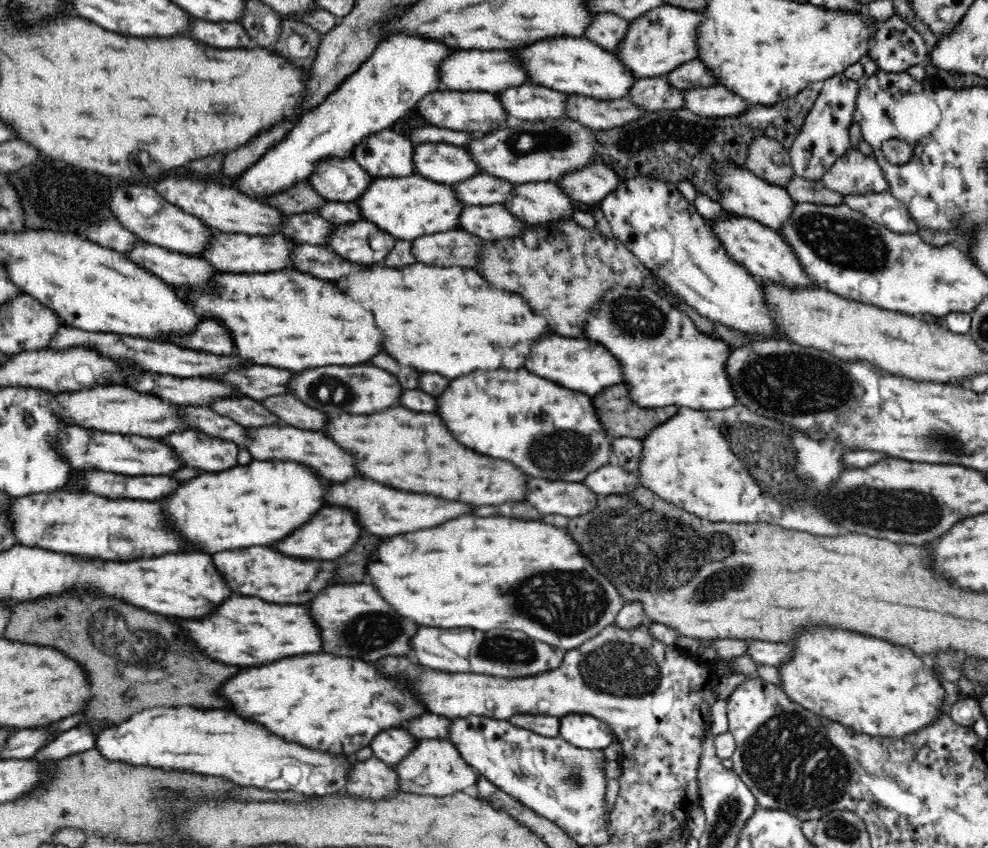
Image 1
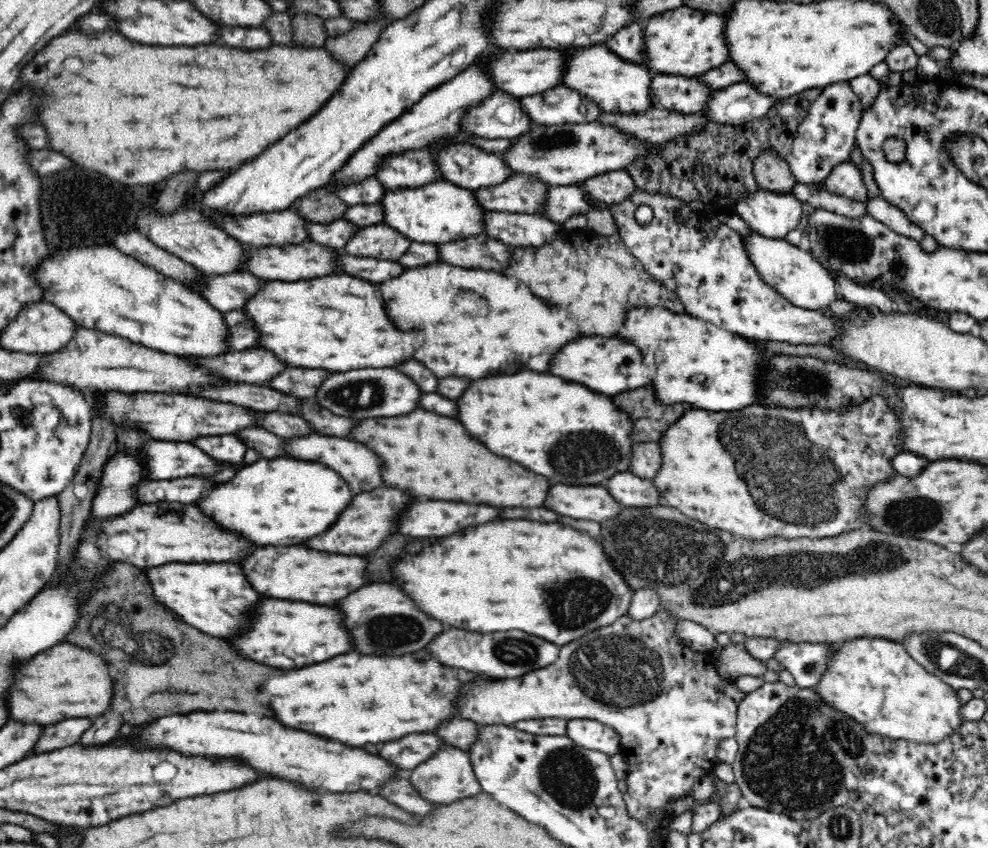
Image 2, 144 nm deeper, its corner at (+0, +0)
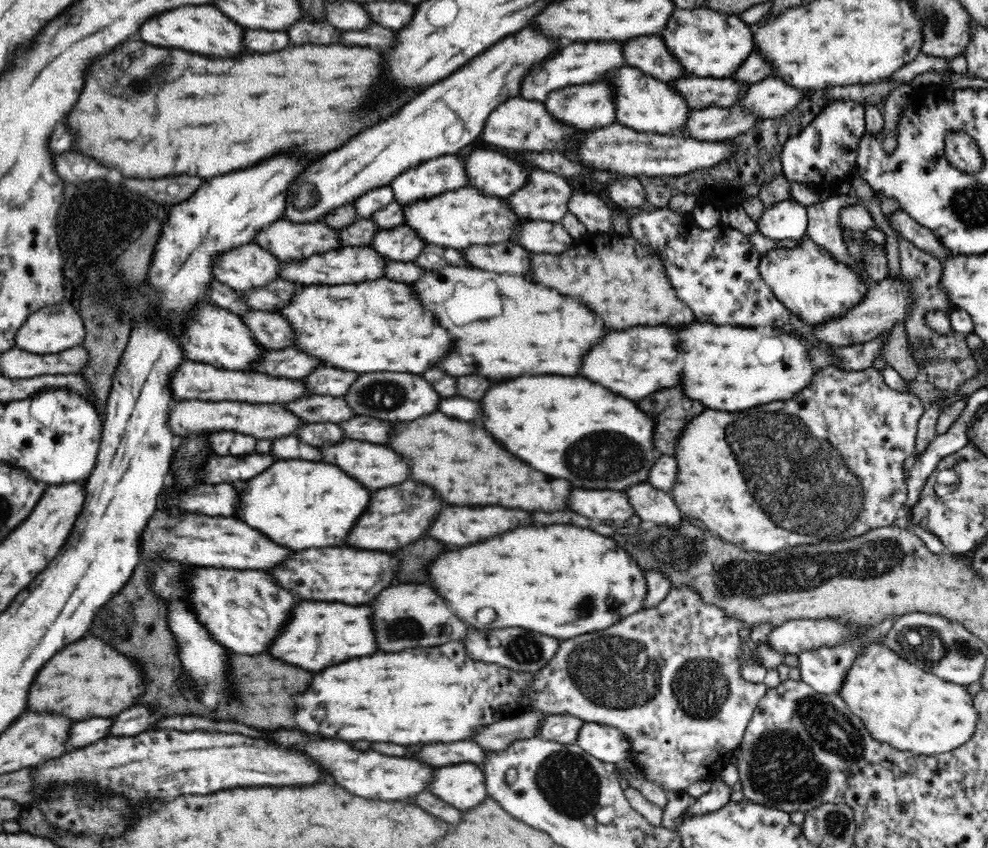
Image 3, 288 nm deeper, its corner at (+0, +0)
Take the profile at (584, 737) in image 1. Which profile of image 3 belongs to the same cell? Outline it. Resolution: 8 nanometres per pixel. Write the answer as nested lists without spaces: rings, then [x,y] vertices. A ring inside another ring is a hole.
[[[584,724],[578,734],[578,746],[590,756],[614,768],[618,762],[630,760],[630,740],[624,732],[606,724]]]

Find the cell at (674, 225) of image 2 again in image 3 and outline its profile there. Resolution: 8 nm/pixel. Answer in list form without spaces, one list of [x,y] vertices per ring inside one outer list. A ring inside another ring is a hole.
[[[644,204],[636,210],[636,216],[630,220],[632,238],[650,246],[656,252],[666,268],[670,284],[674,286],[680,300],[688,304],[700,324],[718,324],[718,326],[774,326],[784,330],[790,336],[796,336],[788,322],[800,328],[800,340],[816,338],[818,342],[826,342],[832,346],[852,346],[866,344],[880,336],[892,332],[892,328],[900,322],[906,324],[914,306],[914,292],[910,290],[908,280],[898,274],[878,282],[870,288],[868,298],[856,308],[850,310],[844,318],[836,318],[826,322],[822,328],[814,330],[800,320],[796,320],[788,310],[782,308],[782,302],[776,300],[770,286],[764,282],[760,274],[760,254],[754,248],[750,236],[742,234],[742,230],[734,230],[728,224],[720,224],[712,230],[700,230],[692,214],[676,214],[668,208],[652,210],[652,204]]]

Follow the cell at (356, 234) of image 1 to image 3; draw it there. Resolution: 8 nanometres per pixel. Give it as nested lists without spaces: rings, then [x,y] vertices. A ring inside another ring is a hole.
[[[408,224],[390,228],[390,230],[382,230],[372,240],[372,248],[380,256],[388,258],[390,262],[414,262],[414,264],[416,264],[416,258],[426,248],[426,244],[428,242],[420,238],[418,232],[410,228]]]

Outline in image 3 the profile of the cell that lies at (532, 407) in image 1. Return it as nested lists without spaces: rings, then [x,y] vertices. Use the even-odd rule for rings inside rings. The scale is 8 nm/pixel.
[[[524,376],[512,382],[494,386],[486,398],[486,428],[498,436],[508,450],[526,460],[532,468],[550,476],[570,480],[576,488],[586,490],[614,490],[626,492],[636,484],[650,484],[648,476],[652,466],[660,460],[662,452],[654,446],[656,418],[640,410],[632,400],[610,392],[598,382],[584,376]]]

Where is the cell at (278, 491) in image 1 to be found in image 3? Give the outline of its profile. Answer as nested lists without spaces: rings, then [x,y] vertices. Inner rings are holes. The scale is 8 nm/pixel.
[[[278,460],[274,462],[266,472],[260,476],[248,480],[248,488],[244,494],[240,494],[242,510],[240,518],[248,522],[250,526],[262,530],[278,544],[284,544],[294,550],[306,550],[306,548],[336,548],[344,546],[350,532],[358,524],[364,510],[368,510],[372,502],[372,490],[368,490],[364,484],[348,476],[340,466],[326,464],[326,462],[312,462],[312,460]]]

